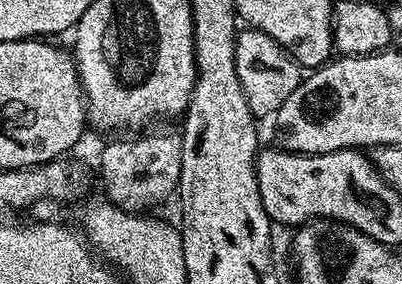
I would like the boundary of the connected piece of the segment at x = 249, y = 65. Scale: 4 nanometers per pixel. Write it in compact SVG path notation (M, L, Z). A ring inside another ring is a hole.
M242 28L234 35L234 59L236 60L236 76L240 80L240 88L244 88L244 100L248 100L248 108L255 119L273 119L274 115L296 92L298 83L304 74L294 57L286 51L276 40L264 36L264 32Z

